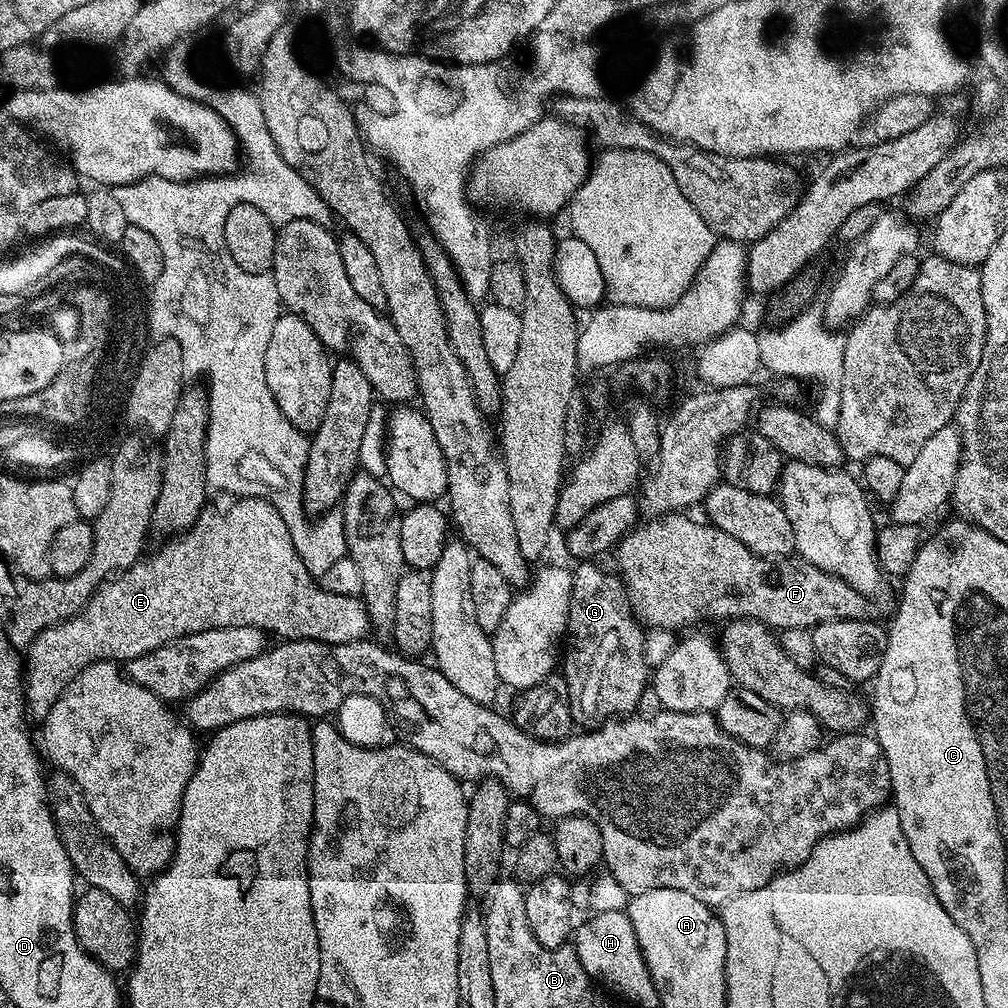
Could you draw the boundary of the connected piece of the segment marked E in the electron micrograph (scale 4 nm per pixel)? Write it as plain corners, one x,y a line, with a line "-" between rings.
242,496
229,499
227,502
229,504
225,508
206,506
200,511
200,516
188,528
187,532
165,539
163,541
164,545
157,552
150,553
151,551
149,551
147,555
137,560
135,564
130,565
123,572
101,584
96,593
88,599
82,611
76,613
75,616
71,616
68,620
63,620
61,624
53,624
51,628
42,630
36,635
26,649
26,667
22,672
24,711
29,721
43,722
46,714
50,714
50,706
54,706
54,702
66,691
74,677
82,670
86,670
86,666
90,666
99,660
127,662
138,658
142,654
150,654
150,650
158,650
160,644
168,644
171,640
177,640
202,630
214,630
215,628
225,628
226,626
254,626
255,628
261,628
265,634
277,632
280,638
284,640
317,640
323,644
349,644
355,640
365,639
369,635
368,610
364,605
363,599
359,595
336,596
333,592
327,592
317,581
316,584
312,581
315,580
313,573
309,572
308,567
302,562
302,558
290,538
290,530
286,526
286,522
282,522
282,514
278,514
278,510
271,502
257,496

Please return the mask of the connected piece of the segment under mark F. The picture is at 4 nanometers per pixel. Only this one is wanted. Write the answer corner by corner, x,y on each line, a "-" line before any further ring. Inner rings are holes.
672,510
667,514
660,514
652,518
652,521
650,521
645,528
640,526
628,532
628,534
615,545
614,553
616,552
617,564
615,567
618,569
619,575
623,579
624,590
628,594
628,605
632,608
632,615
640,621
641,625
647,626
648,628
677,630
676,628
684,628
687,624
696,624
699,620
716,619
720,620
719,622
727,622
732,619
747,618
750,620
760,620
773,630
783,630
785,628
813,629
817,628
822,622
862,620
869,615
869,597
863,596
858,590
854,590
854,586
850,586
842,578
838,578
834,574
830,574
826,570
822,570
818,566
814,566
810,562
806,562
799,558
780,558
775,560
766,556
759,556
750,551
746,546
742,546
742,542
738,542
738,538
726,534
726,530
716,528
710,522
704,524
695,524
695,522
688,517
688,514
680,510

